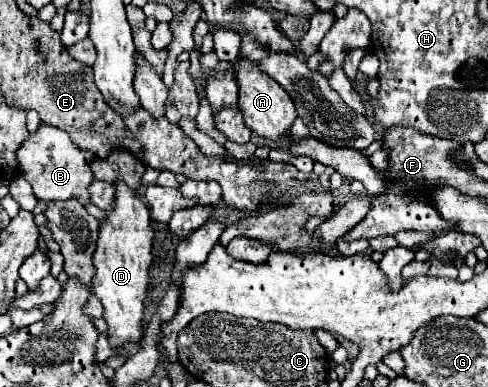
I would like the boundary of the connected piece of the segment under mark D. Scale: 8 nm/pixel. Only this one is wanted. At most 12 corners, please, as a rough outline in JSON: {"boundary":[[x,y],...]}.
{"boundary":[[114,183],[92,293],[108,341],[140,341],[152,263],[150,211]]}

